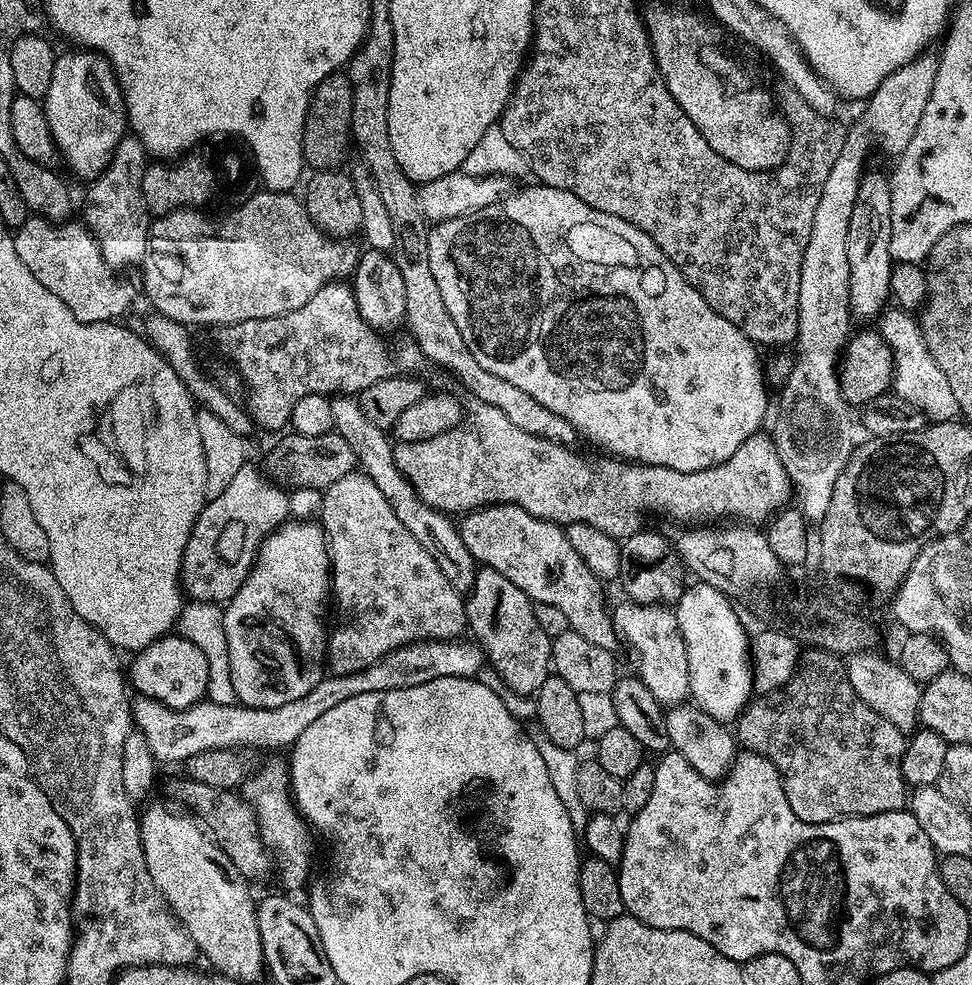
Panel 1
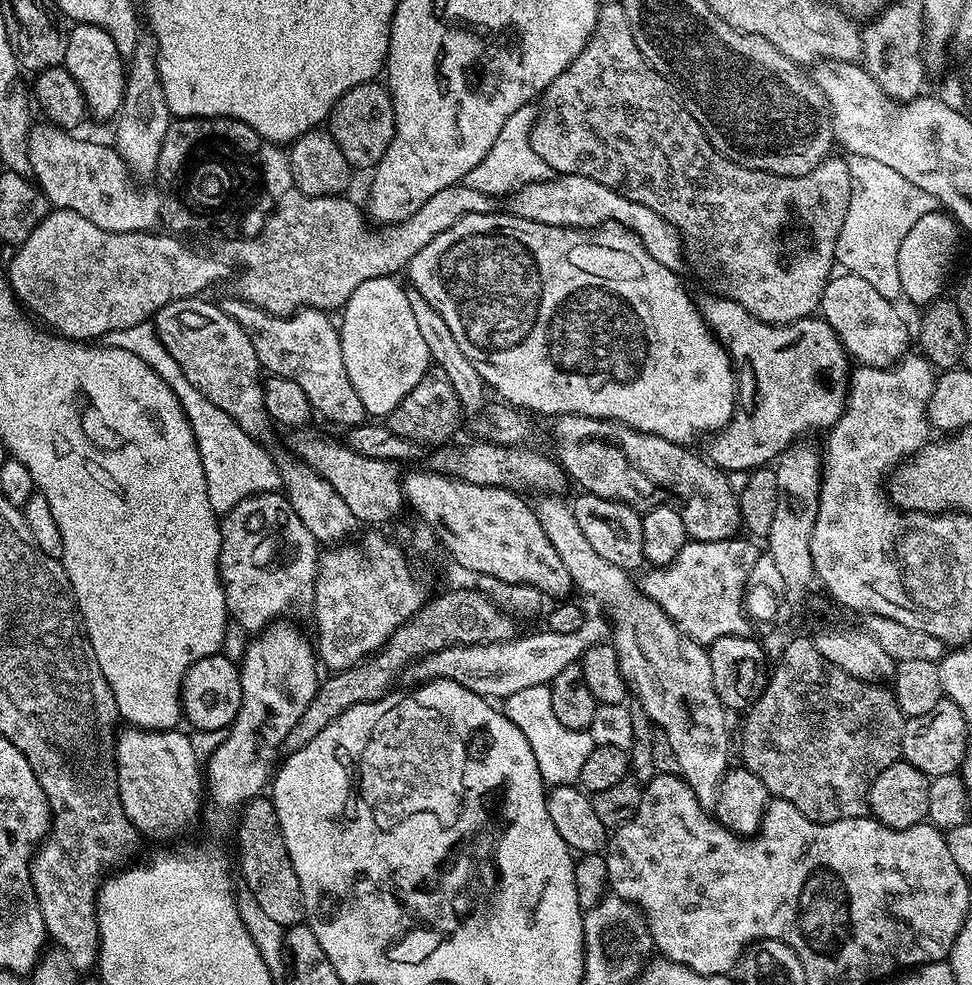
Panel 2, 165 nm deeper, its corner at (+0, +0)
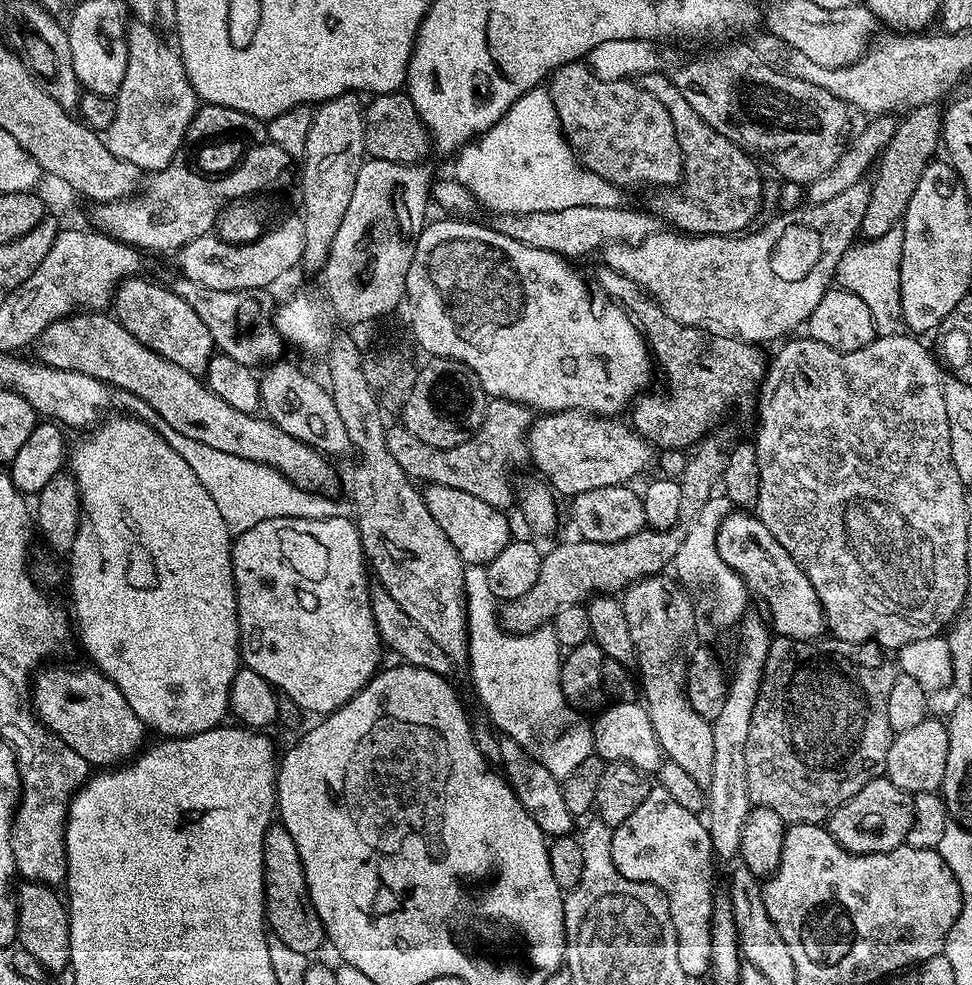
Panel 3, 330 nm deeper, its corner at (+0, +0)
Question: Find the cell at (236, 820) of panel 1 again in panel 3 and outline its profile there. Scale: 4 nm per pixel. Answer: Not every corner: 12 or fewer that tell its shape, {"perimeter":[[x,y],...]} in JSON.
{"perimeter":[[264,835],[264,914],[297,957],[325,947],[298,846]]}

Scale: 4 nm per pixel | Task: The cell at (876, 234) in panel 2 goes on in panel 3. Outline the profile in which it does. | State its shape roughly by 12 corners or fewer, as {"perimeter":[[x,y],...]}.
{"perimeter":[[903,227],[842,254],[835,283],[866,302],[877,336],[901,331]]}

